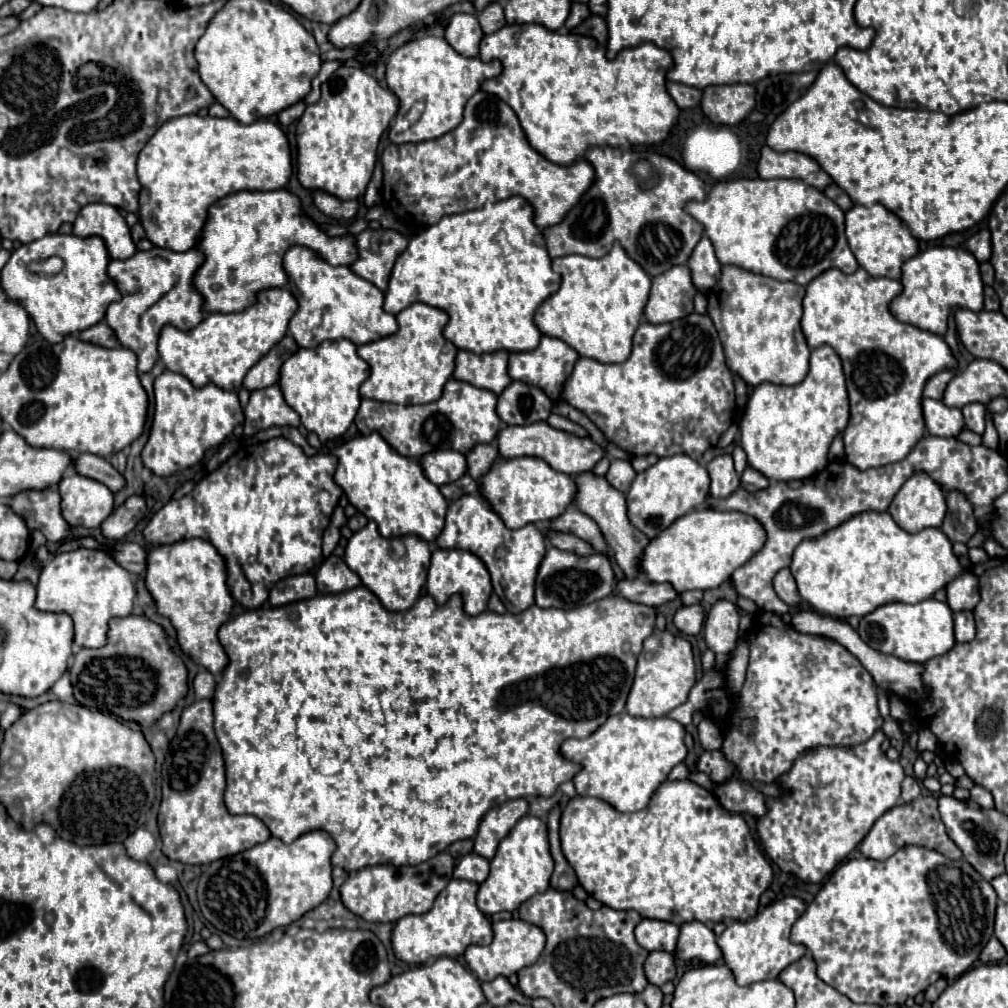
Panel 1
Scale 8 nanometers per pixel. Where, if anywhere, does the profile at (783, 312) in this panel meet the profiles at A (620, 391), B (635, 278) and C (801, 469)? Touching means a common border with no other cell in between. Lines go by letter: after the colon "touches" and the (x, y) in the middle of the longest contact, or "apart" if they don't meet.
A: touches (721, 344)
B: apart
C: touches (785, 384)

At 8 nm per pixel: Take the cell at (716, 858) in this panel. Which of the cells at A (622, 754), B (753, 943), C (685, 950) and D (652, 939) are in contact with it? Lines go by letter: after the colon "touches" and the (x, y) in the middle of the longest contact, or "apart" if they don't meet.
A: touches (618, 809)
B: touches (743, 920)
C: touches (698, 920)
D: touches (662, 920)

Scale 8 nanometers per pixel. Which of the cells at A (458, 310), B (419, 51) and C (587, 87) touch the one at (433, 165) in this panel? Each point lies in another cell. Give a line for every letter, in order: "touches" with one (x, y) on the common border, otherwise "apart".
A: touches (493, 202)
B: touches (444, 133)
C: touches (525, 132)

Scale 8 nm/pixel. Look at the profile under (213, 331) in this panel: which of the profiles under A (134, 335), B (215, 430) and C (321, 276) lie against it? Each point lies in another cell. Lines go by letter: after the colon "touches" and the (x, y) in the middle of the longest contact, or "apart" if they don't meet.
A: touches (175, 327)
B: touches (197, 386)
C: touches (297, 308)

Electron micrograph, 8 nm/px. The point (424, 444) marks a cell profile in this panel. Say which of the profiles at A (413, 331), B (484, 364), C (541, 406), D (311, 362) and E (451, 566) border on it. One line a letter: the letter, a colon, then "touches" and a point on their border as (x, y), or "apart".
A: touches (410, 404)
B: touches (475, 385)
C: touches (497, 412)
D: touches (355, 414)
E: apart

